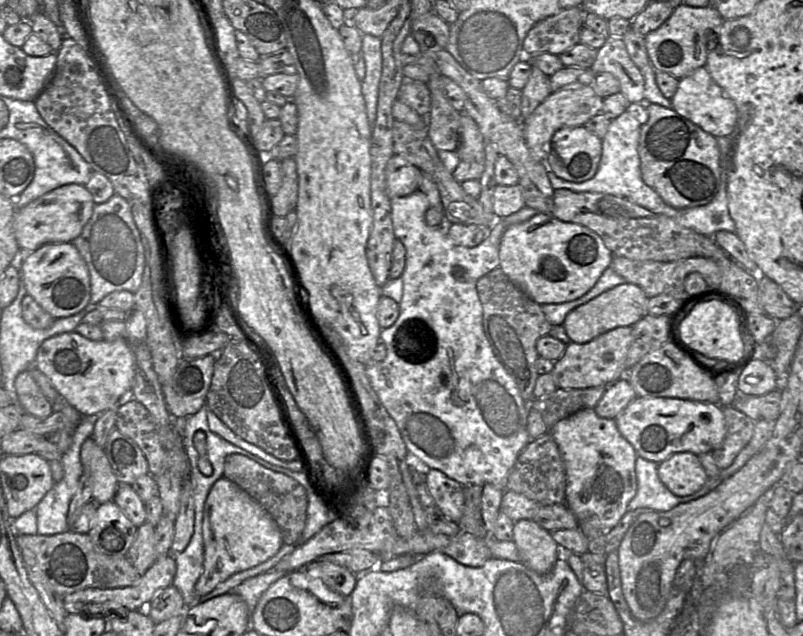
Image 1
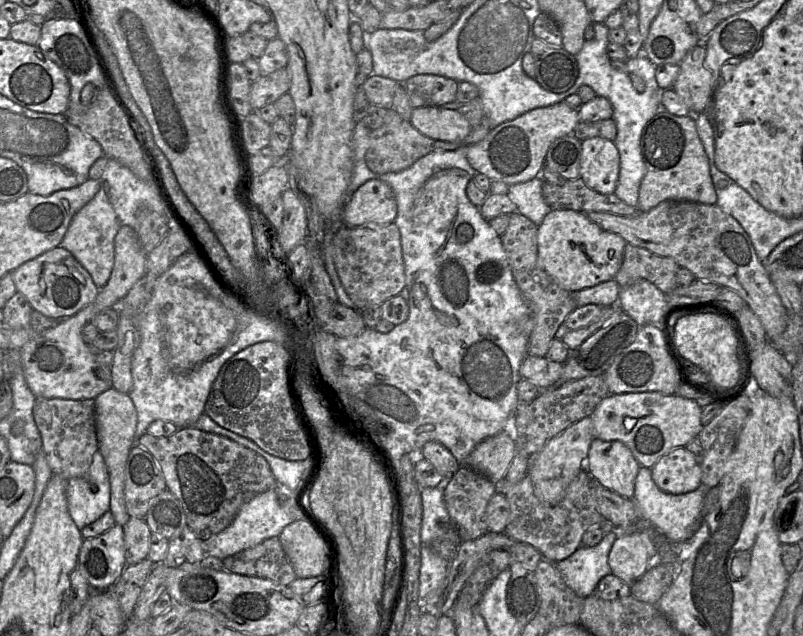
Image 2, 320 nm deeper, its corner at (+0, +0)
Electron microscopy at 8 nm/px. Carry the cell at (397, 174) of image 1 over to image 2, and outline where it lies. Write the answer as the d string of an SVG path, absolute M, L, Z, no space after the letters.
M371 179L353 192L342 212L342 226L359 227L366 223L391 224L397 216L394 191L386 182Z

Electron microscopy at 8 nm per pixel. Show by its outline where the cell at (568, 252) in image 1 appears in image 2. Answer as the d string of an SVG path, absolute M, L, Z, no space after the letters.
M552 209L538 226L538 260L541 267L569 291L577 292L615 278L621 267L627 242L618 234L606 231L585 213Z

